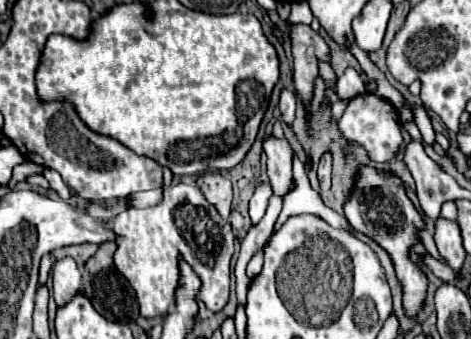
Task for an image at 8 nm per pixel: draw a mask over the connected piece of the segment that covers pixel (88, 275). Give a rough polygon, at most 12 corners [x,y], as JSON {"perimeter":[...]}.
{"perimeter":[[116,242],[86,262],[84,294],[114,322],[138,318],[138,300],[114,268]]}

